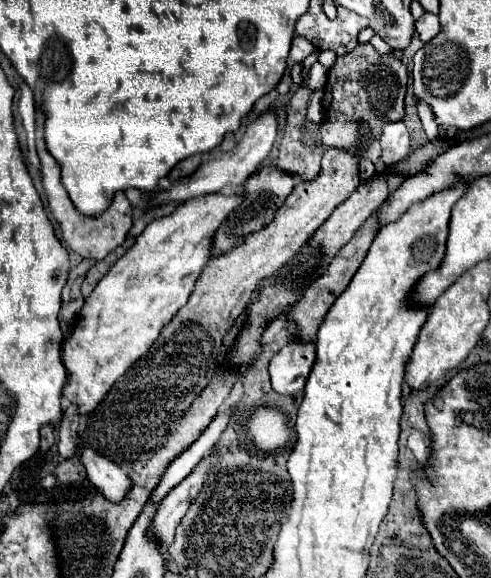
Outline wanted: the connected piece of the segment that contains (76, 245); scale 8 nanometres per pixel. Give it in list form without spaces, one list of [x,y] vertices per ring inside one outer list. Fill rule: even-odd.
[[[37,106],[35,108],[35,134],[37,134],[37,154],[41,160],[42,184],[45,188],[47,200],[49,200],[49,208],[53,212],[53,216],[57,218],[59,226],[61,226],[61,236],[65,238],[65,242],[69,244],[71,250],[75,250],[77,254],[81,254],[83,258],[95,258],[95,260],[103,260],[109,252],[113,252],[117,246],[121,246],[125,242],[125,236],[133,224],[133,208],[129,204],[129,200],[125,198],[123,192],[117,192],[113,196],[111,206],[99,214],[99,216],[85,216],[81,212],[77,212],[77,208],[73,206],[67,190],[61,184],[61,168],[55,162],[55,158],[49,154],[49,150],[45,148],[45,140],[43,140],[43,122],[45,122],[45,112]]]

